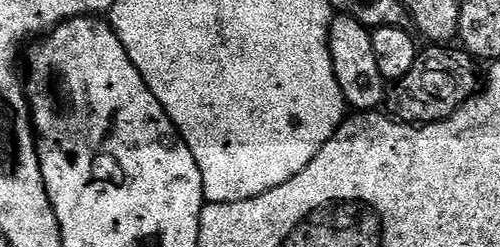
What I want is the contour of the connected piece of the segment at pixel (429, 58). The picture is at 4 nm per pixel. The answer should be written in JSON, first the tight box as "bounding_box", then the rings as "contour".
{"bounding_box":[387,44,478,124],"contour":[[[429,44],[418,53],[415,68],[407,72],[407,76],[399,79],[390,89],[387,99],[387,110],[392,117],[403,122],[424,124],[427,122],[442,122],[459,109],[468,98],[478,93],[477,66],[478,59],[468,50],[458,48],[453,44]]]}

